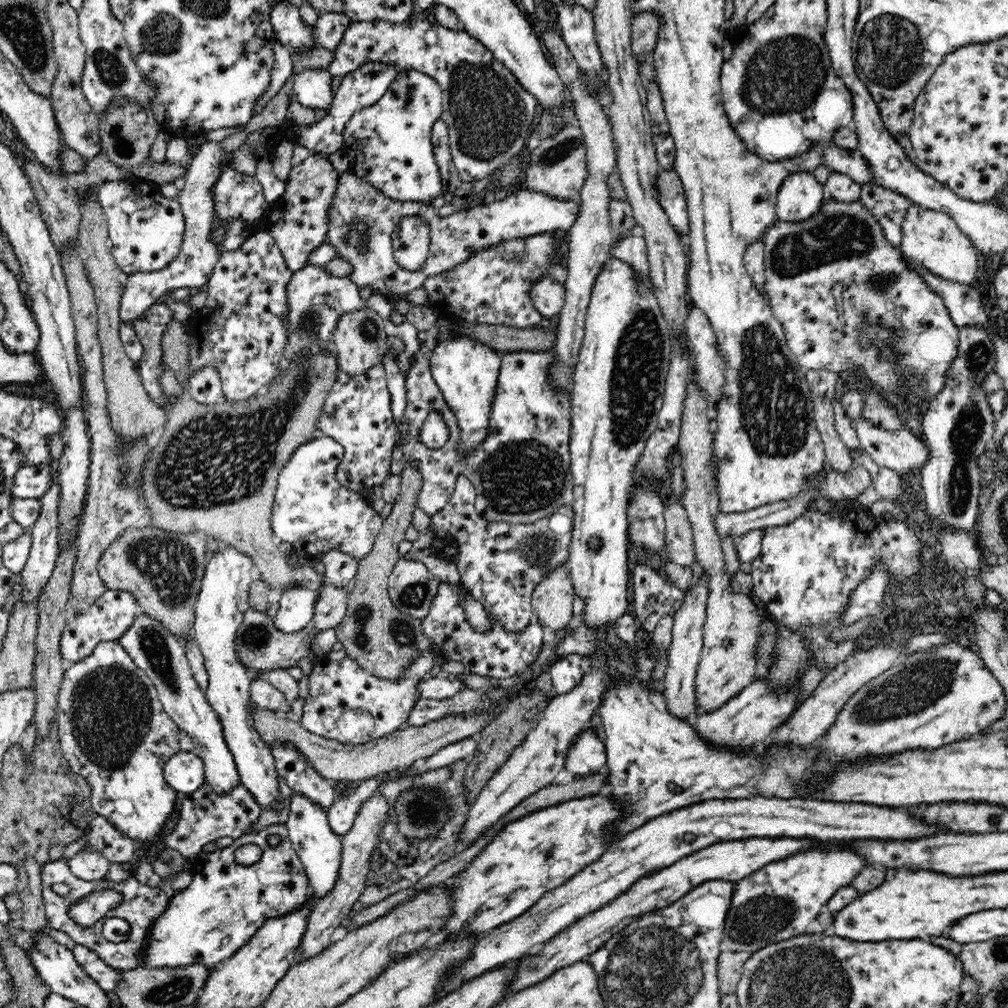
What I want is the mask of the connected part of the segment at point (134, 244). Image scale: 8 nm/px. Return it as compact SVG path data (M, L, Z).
M130 178L122 180L106 181L97 185L97 198L103 206L107 218L108 239L112 243L112 256L121 268L124 276L133 272L156 272L170 264L182 248L185 233L185 220L180 203L176 198L167 198L158 192L154 194L140 194L134 188L130 188Z

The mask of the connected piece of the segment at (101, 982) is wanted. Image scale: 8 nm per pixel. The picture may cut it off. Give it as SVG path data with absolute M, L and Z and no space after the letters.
M78 945L73 948L76 962L81 964L81 968L87 976L96 981L100 989L104 991L114 991L118 982L122 980L120 970L108 966L95 952L88 947Z

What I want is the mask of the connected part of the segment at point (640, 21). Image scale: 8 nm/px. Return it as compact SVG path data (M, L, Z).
M652 11L637 14L632 20L630 45L638 66L654 53L660 28L661 16Z

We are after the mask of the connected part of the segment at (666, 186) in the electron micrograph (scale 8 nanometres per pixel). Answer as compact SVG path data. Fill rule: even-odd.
M675 170L662 171L656 176L656 191L658 202L666 211L669 223L683 239L688 237L688 211L685 191L682 181Z

